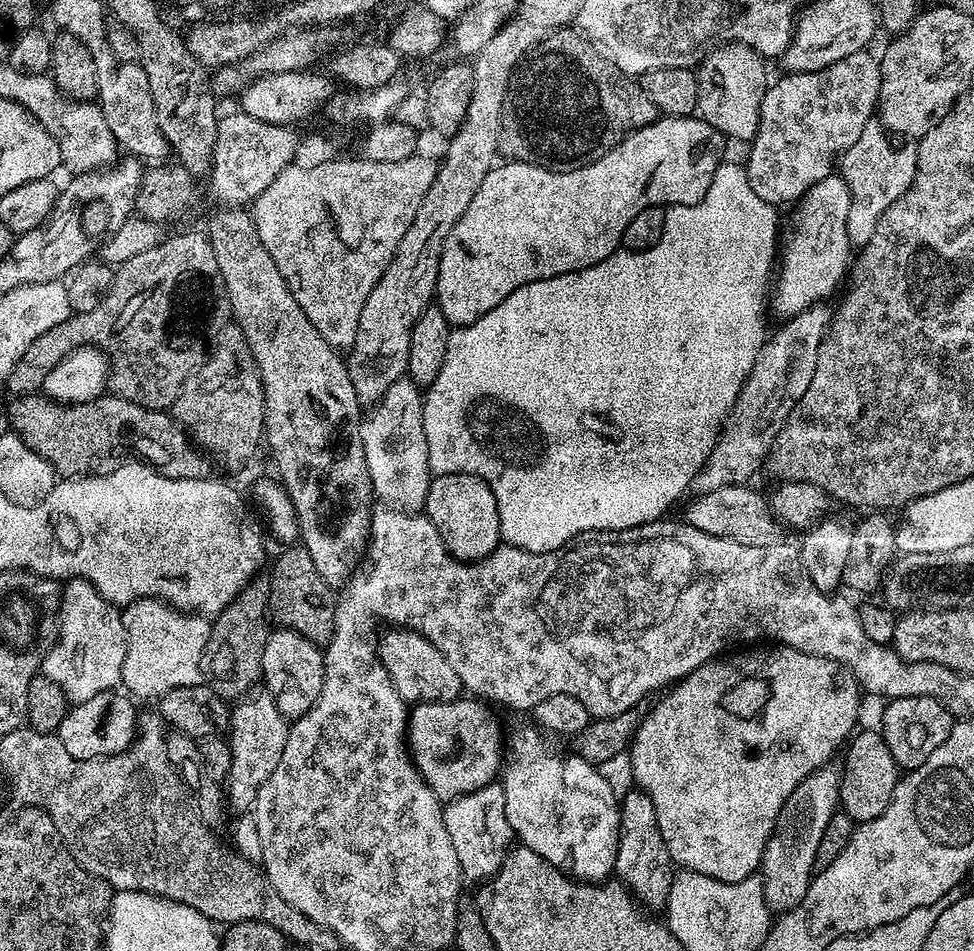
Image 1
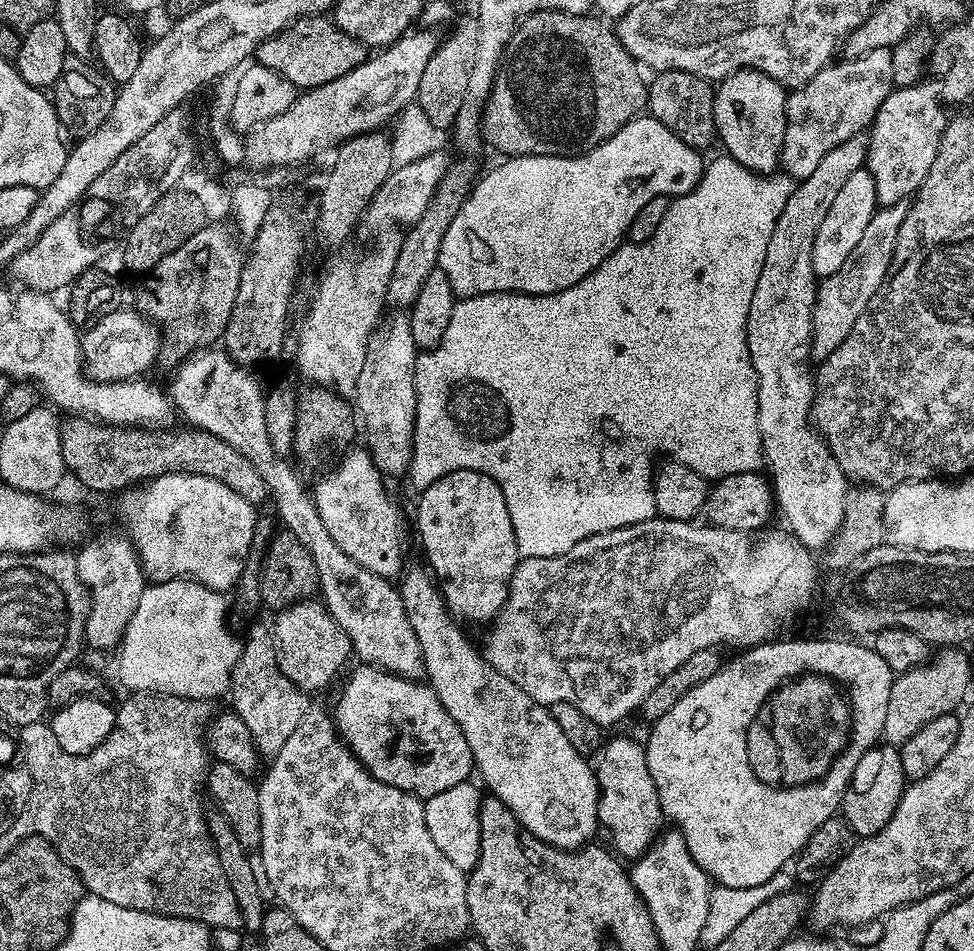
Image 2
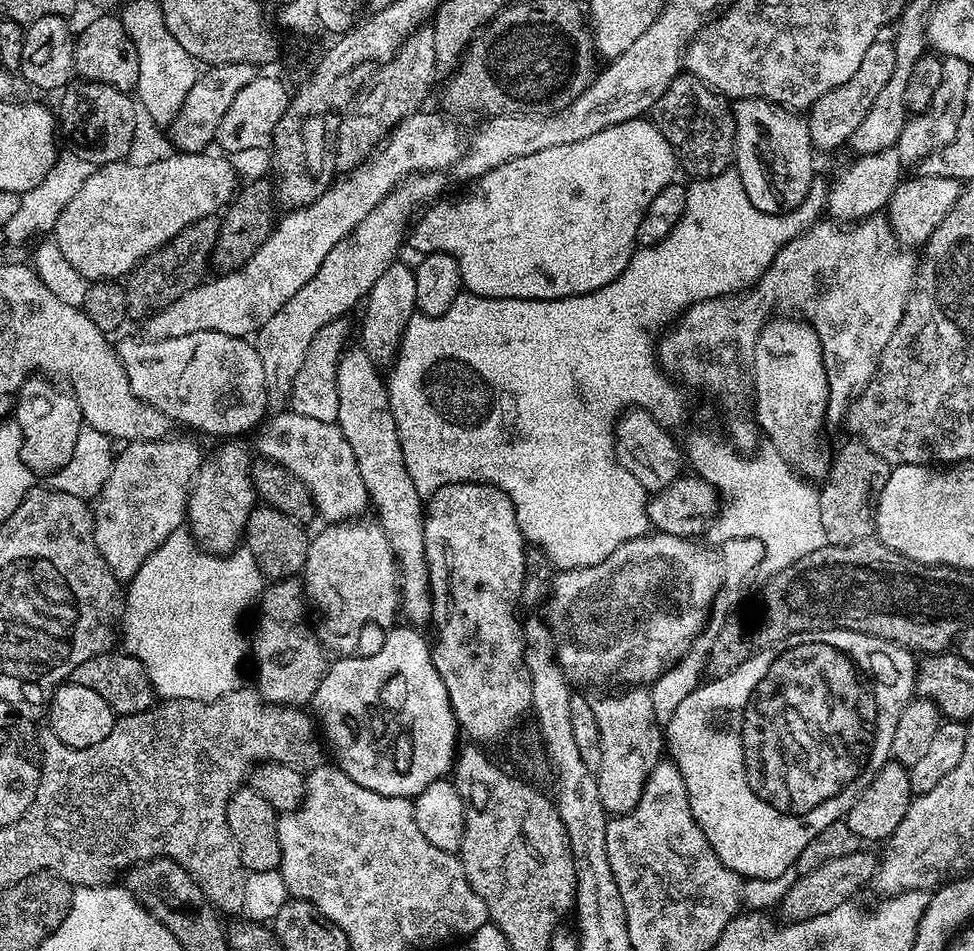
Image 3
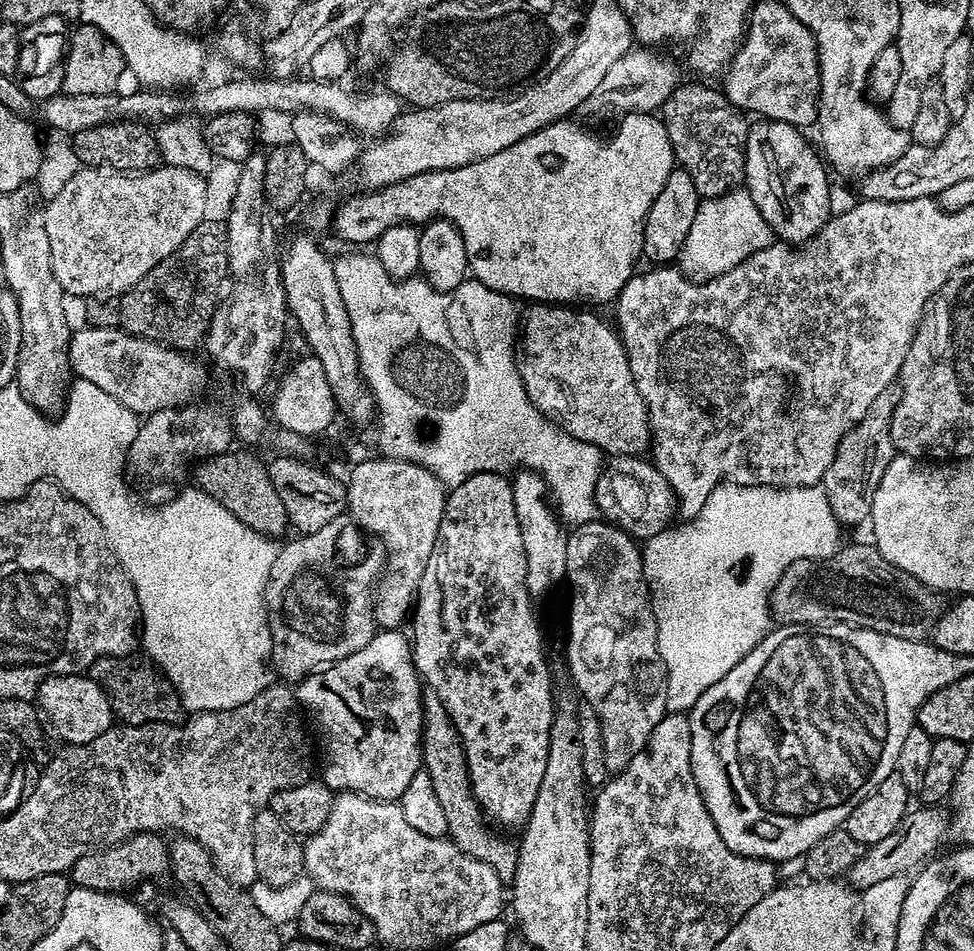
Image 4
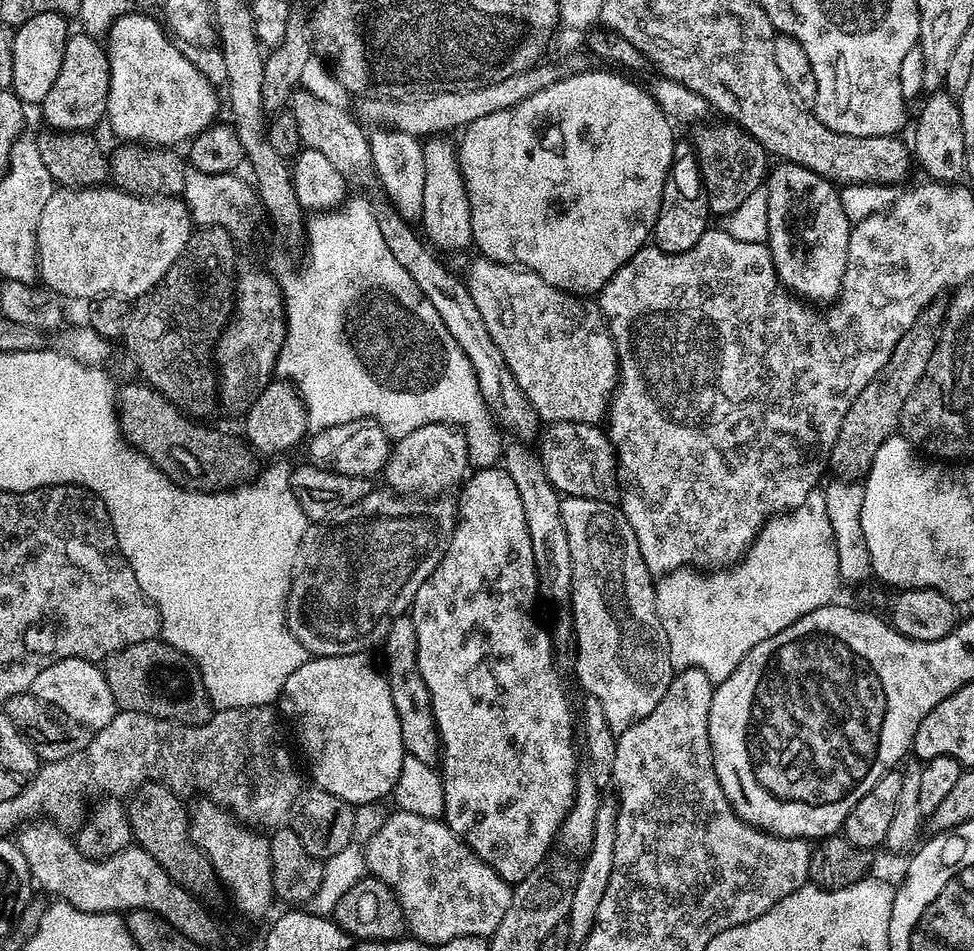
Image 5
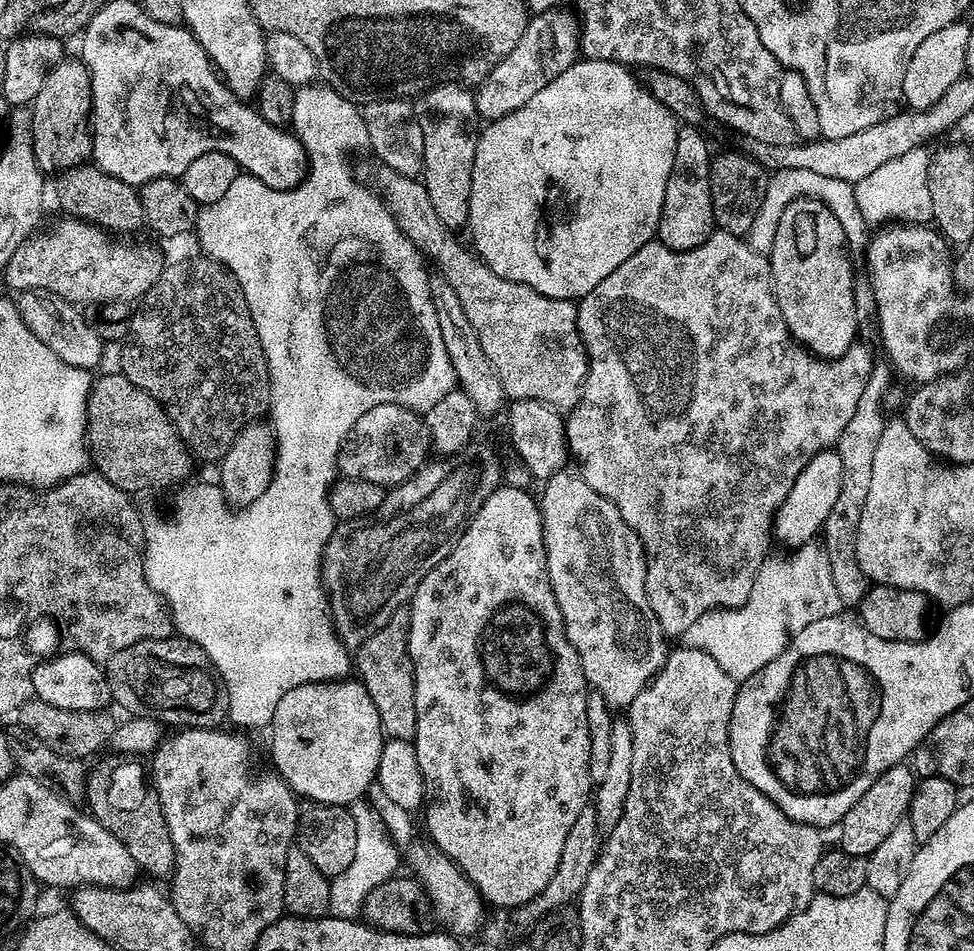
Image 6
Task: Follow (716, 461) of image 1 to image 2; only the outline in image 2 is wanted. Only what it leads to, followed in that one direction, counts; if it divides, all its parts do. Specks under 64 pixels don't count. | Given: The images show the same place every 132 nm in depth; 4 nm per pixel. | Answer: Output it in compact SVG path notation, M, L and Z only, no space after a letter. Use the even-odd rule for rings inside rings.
M903 203L877 207L870 222L863 231L858 246L851 250L850 256L834 274L823 277L816 289L814 314L812 315L812 347L810 356L813 361L824 360L854 330L854 322L870 306L870 298L888 277L888 267L892 265L894 246L898 230L904 221L906 208Z

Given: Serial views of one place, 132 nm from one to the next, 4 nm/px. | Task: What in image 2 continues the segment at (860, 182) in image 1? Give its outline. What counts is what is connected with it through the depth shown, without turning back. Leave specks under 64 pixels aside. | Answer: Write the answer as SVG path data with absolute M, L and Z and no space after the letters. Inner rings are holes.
M919 82L911 87L894 87L872 120L867 133L866 169L873 176L877 205L907 201L920 191L922 182L930 174L930 166L934 166L949 117L944 116L941 89L932 84Z

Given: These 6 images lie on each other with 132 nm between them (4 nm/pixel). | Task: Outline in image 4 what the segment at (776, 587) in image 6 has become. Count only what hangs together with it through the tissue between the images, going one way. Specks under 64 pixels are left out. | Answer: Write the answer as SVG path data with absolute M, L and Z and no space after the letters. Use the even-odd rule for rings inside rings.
M722 483L717 486L706 498L706 505L702 506L697 516L691 517L684 522L680 534L663 535L664 548L656 548L652 552L652 562L645 561L644 579L648 585L651 608L653 609L657 624L657 646L660 658L665 666L666 696L665 706L668 712L688 712L696 704L698 697L706 692L714 683L721 681L764 638L772 628L771 602L765 600L768 588L773 588L781 580L782 574L790 565L799 560L823 560L828 561L835 552L840 551L842 539L840 531L842 525L830 510L830 502L826 498L823 487L813 486L811 488L761 488L760 486L742 486L741 484ZM752 560L752 570L748 574L748 580L742 584L732 580L732 570L740 562Z

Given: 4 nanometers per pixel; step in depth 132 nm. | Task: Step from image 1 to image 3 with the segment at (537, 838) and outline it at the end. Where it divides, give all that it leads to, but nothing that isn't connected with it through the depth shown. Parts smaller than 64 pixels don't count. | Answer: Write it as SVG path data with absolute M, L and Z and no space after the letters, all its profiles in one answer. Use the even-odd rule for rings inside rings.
M361 346L355 348L349 347L341 356L338 362L338 374L336 381L338 382L338 418L336 423L342 430L342 434L346 434L346 442L350 442L350 450L354 450L354 462L358 462L358 474L362 474L362 486L366 486L368 491L368 498L371 507L376 507L375 519L378 521L379 526L386 534L386 538L390 542L390 546L396 555L396 567L400 570L400 599L402 601L402 616L404 616L409 625L424 626L427 625L432 619L432 587L428 581L428 563L426 562L426 550L424 549L424 513L426 511L425 505L422 503L422 497L418 494L418 490L414 490L414 482L410 478L410 474L406 474L406 462L402 458L402 446L398 438L398 426L394 426L394 414L390 410L390 402L388 401L388 386L382 372L379 372L377 361L372 360L367 350Z

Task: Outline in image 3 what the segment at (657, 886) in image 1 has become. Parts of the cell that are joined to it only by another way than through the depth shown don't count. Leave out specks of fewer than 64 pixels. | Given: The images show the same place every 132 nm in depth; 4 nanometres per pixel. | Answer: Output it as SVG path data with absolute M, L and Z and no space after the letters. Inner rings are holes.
M640 686L624 690L622 694L595 697L592 709L602 741L602 761L596 773L602 804L609 815L628 813L641 798L650 768L662 758L662 726L654 716L649 691Z

